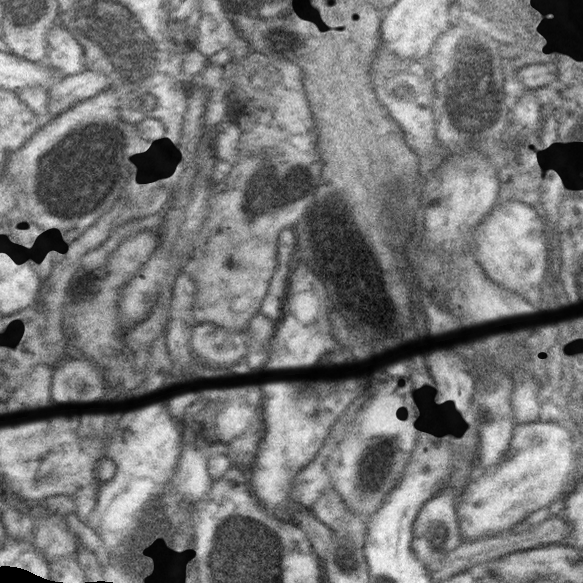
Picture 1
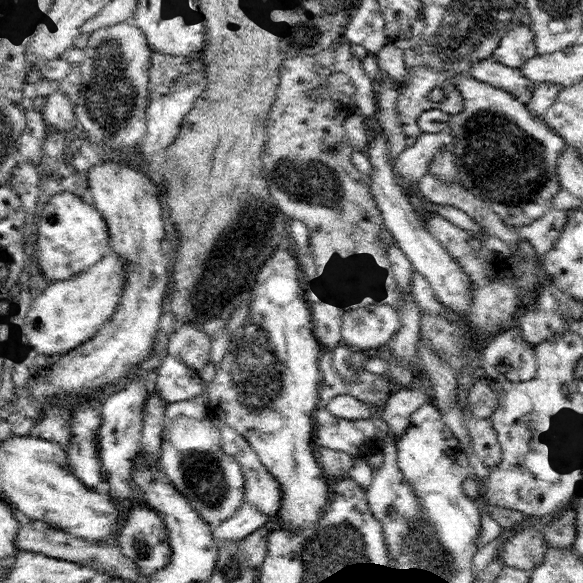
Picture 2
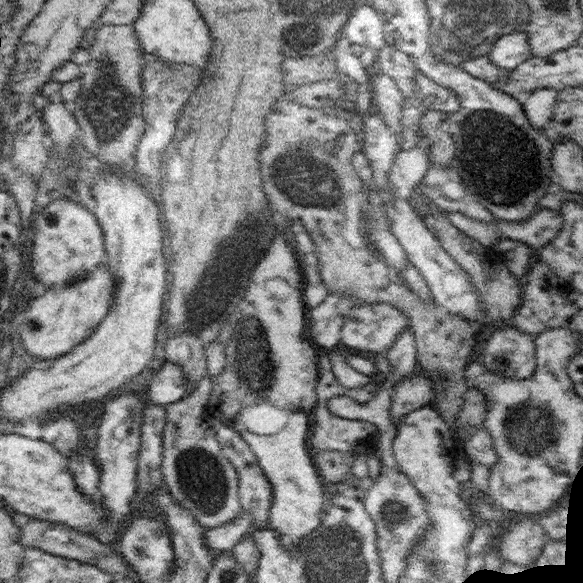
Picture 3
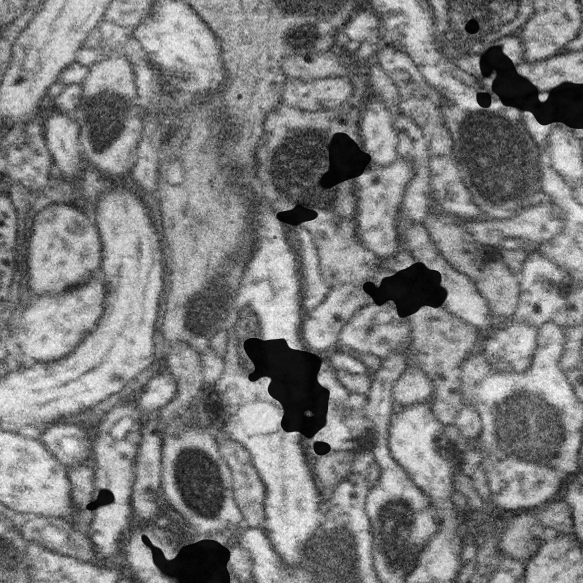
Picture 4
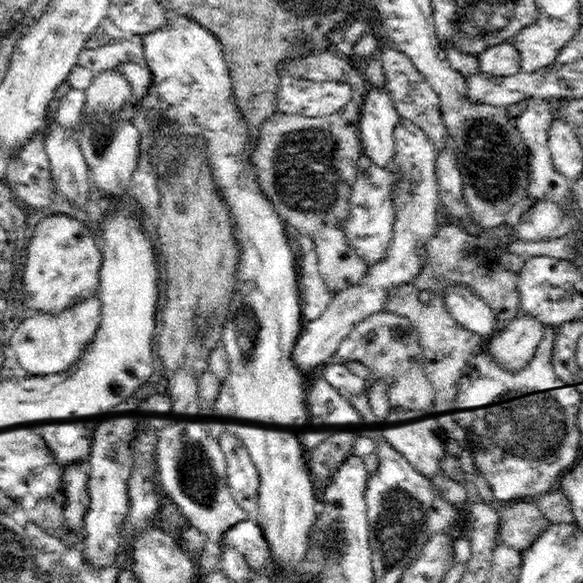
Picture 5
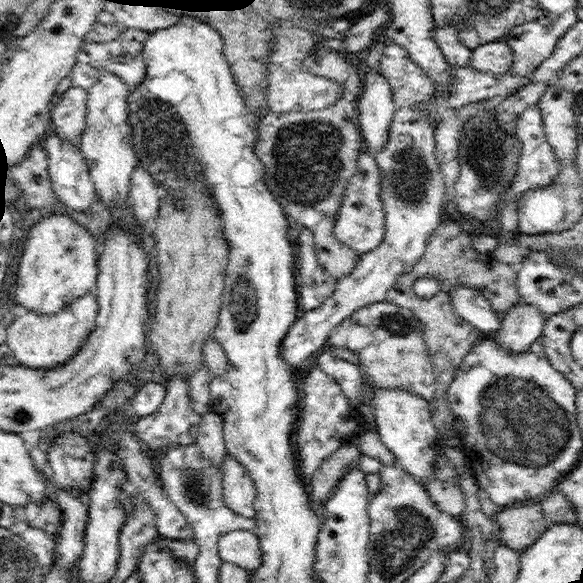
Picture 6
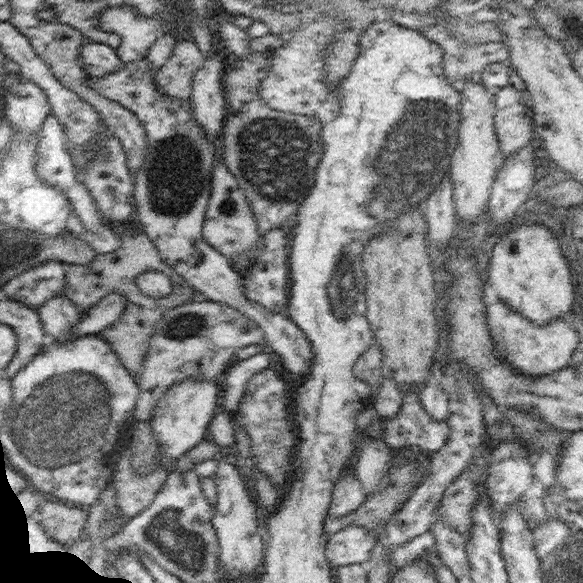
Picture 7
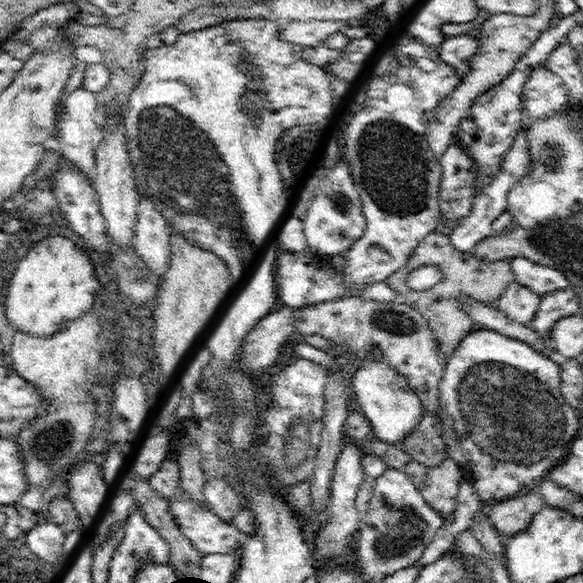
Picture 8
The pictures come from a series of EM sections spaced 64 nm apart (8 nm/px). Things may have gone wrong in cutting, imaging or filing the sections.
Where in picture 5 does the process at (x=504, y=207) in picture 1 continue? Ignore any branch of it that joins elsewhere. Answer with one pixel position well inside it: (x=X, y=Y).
(x=63, y=265)

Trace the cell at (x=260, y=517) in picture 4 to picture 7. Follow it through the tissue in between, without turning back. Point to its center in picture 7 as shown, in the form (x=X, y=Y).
(x=346, y=496)

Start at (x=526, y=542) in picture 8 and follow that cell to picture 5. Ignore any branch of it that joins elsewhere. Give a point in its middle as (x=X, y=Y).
(x=562, y=559)

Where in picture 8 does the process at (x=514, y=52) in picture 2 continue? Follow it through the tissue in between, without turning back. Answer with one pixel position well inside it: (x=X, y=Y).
(x=459, y=50)

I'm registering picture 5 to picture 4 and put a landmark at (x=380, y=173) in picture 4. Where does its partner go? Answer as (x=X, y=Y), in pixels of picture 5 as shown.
(x=381, y=180)

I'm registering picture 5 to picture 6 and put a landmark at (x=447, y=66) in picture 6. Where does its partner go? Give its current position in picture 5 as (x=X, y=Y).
(x=447, y=70)

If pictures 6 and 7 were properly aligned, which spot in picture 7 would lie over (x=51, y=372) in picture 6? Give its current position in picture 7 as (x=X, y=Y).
(x=531, y=372)

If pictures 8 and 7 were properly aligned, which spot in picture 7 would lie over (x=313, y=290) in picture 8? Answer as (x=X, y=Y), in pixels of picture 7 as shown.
(x=258, y=298)

